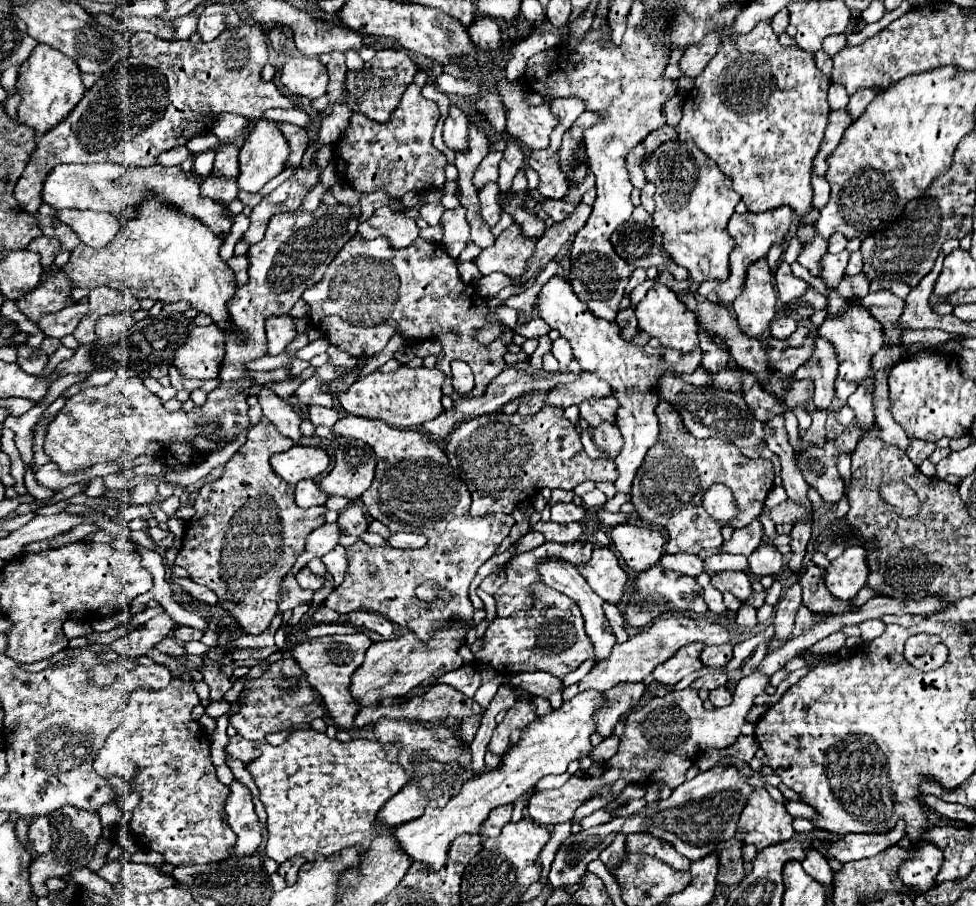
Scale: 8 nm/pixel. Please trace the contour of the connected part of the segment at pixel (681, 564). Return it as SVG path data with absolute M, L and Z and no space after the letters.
M666 553L662 555L660 565L684 575L692 575L692 577L704 573L704 561L698 555L668 555Z

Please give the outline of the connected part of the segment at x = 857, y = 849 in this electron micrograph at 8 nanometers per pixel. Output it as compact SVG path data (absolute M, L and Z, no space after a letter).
M898 821L894 831L884 835L844 835L836 843L828 845L828 857L838 859L840 863L850 863L866 857L874 857L880 851L896 845L904 835L904 821Z

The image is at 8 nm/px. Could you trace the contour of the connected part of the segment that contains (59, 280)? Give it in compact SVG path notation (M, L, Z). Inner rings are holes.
M58 271L58 273L50 273L42 285L38 285L34 291L24 295L16 303L30 321L38 323L40 315L60 311L76 301L70 299L70 283L64 271Z

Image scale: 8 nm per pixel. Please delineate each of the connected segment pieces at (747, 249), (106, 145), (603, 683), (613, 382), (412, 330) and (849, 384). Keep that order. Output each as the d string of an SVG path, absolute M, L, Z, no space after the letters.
M778 207L774 211L766 211L766 213L750 213L746 211L744 215L738 215L734 213L730 217L730 223L728 223L728 233L732 235L732 239L736 241L736 247L732 249L730 253L730 277L726 281L706 281L698 287L698 295L708 295L708 293L716 293L718 299L722 303L732 303L732 299L736 299L742 291L742 285L746 281L746 269L750 263L758 261L760 257L766 257L768 249L774 245L774 243L782 243L788 229L790 229L790 223L792 223L792 211L790 207Z
M244 19L238 29L226 29L218 39L210 43L190 45L188 41L164 41L150 33L134 33L130 39L130 57L118 63L114 69L106 71L92 89L86 91L84 99L74 107L74 111L58 123L54 129L42 135L38 147L32 151L30 161L18 179L16 197L24 211L36 213L42 197L42 179L50 173L50 167L58 163L120 163L120 165L138 165L148 167L156 163L156 157L178 145L186 145L192 137L208 133L218 113L228 111L248 119L260 119L266 109L282 107L292 109L288 97L284 97L272 81L260 79L260 69L268 61L266 51L266 31L258 23Z
M664 613L658 619L654 619L652 625L648 629L644 629L642 633L630 637L626 643L616 643L612 647L610 657L598 661L596 667L580 683L564 687L562 697L568 701L570 697L574 697L576 693L582 693L586 689L594 689L594 691L604 693L618 683L638 683L646 675L650 675L660 663L668 661L680 647L694 643L694 641L704 643L704 645L720 645L720 643L736 643L738 639L734 633L728 633L720 625L708 623L704 617L686 617L682 613Z
M552 275L550 281L538 293L538 309L540 309L540 317L570 341L574 357L578 359L580 367L608 381L614 391L614 397L620 401L622 409L618 409L618 429L624 437L624 447L620 455L614 459L618 469L618 479L614 485L618 491L630 493L630 485L638 467L642 465L648 449L658 439L658 417L654 413L656 405L660 403L654 391L654 387L658 387L658 379L666 371L674 375L696 371L696 367L702 361L702 351L696 347L694 351L680 355L680 351L672 351L664 347L652 349L650 345L636 347L630 341L624 341L618 333L618 325L606 319L598 319L596 315L590 315L586 303L582 303L574 295L570 283L560 275Z
M356 235L338 251L322 281L302 293L302 299L310 305L314 327L332 345L356 359L380 353L394 333L412 341L440 341L444 349L442 373L446 375L444 395L454 401L464 397L452 387L450 363L454 359L466 361L474 371L476 383L470 391L472 397L482 395L488 383L502 373L506 365L504 353L508 351L506 345L512 341L512 329L504 327L504 333L490 347L474 341L476 329L488 325L486 313L494 309L486 305L488 299L482 299L474 285L464 285L460 281L458 263L438 245L424 241L422 237L406 249L394 249L386 237L364 241Z
M840 379L840 381L836 383L836 393L838 393L838 397L840 397L840 401L842 401L844 405L846 405L846 399L856 391L856 387L858 387L858 385L856 385L854 381L842 381L842 379Z

